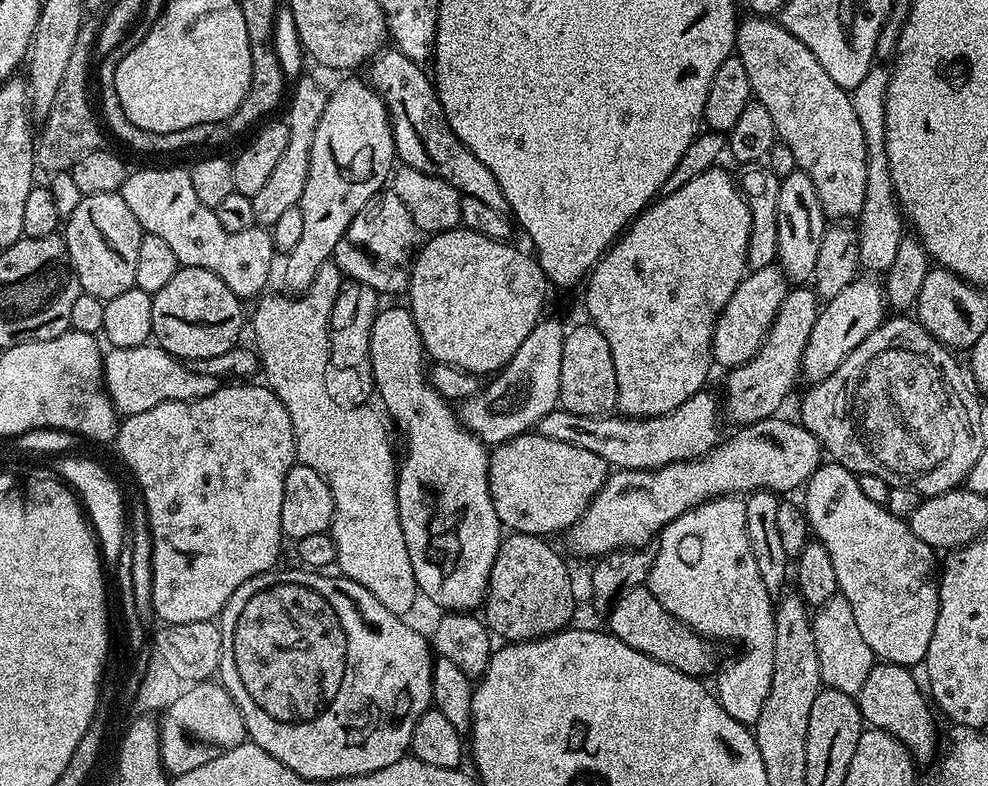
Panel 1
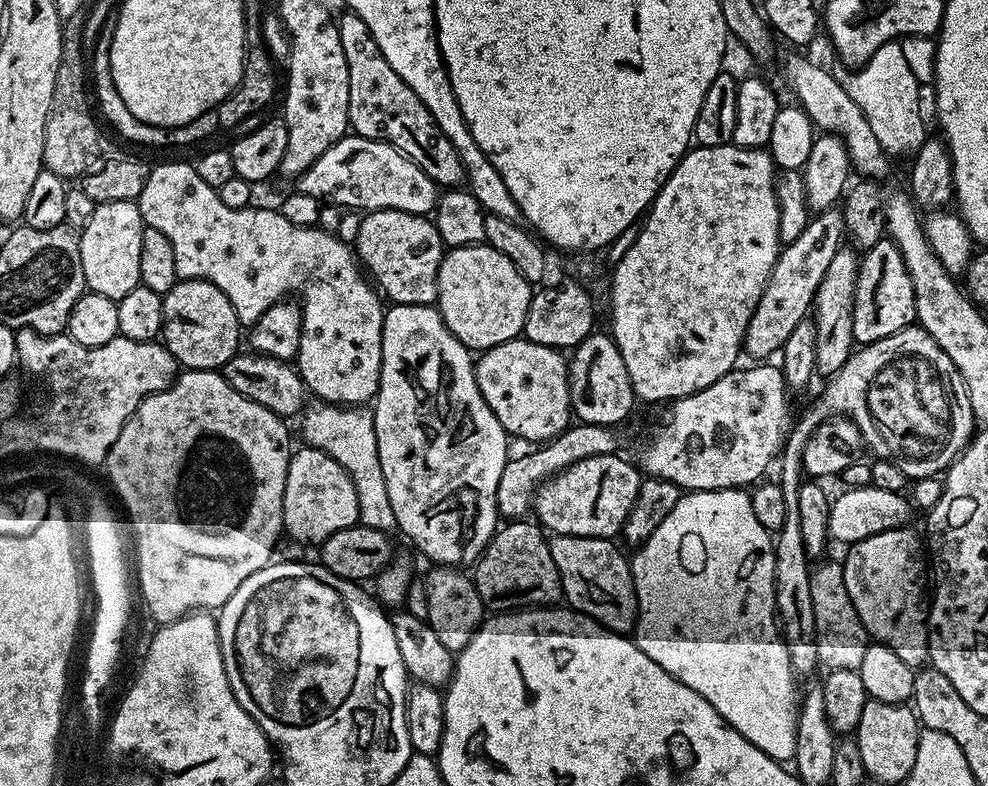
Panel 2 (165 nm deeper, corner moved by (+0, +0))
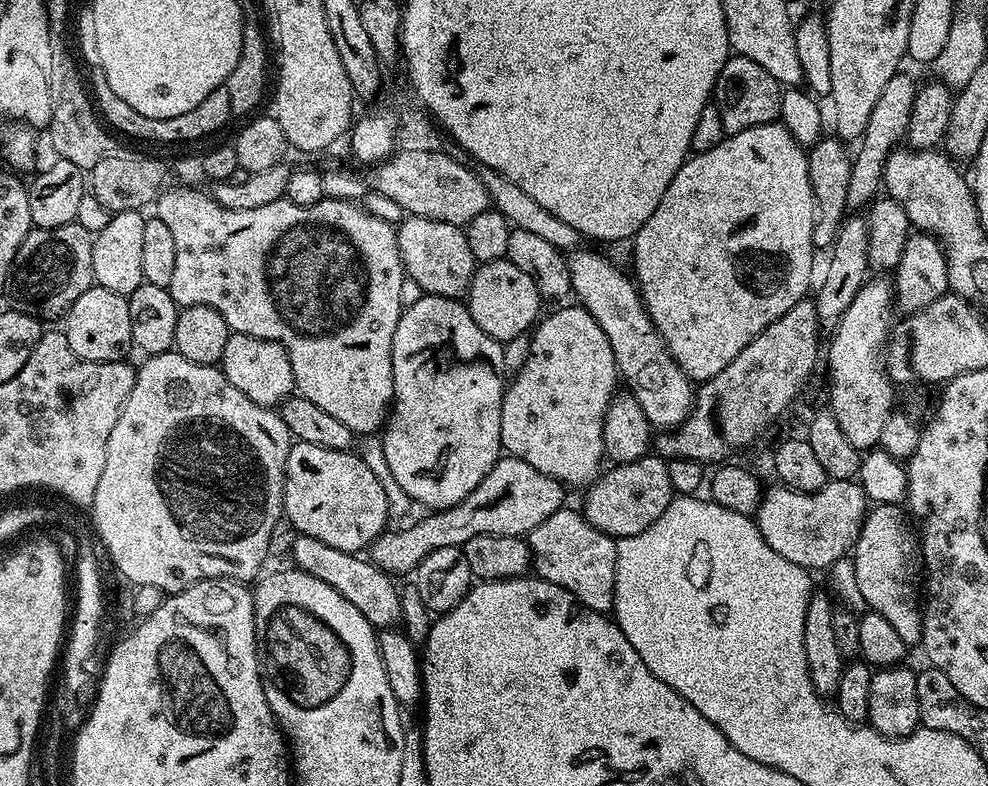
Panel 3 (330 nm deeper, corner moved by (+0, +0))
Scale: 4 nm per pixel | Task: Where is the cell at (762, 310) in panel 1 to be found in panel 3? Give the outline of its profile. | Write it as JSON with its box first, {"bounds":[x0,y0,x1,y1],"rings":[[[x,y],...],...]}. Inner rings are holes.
{"bounds":[848,70,918,209],"rings":[[[904,70],[896,72],[894,78],[886,82],[886,90],[882,90],[882,98],[878,98],[878,103],[874,105],[874,110],[870,114],[870,122],[866,122],[864,135],[858,141],[860,149],[852,156],[850,190],[848,191],[849,209],[867,209],[872,201],[881,195],[886,162],[892,153],[901,147],[902,141],[907,137],[908,123],[918,84],[917,81],[912,81],[906,72]]]}

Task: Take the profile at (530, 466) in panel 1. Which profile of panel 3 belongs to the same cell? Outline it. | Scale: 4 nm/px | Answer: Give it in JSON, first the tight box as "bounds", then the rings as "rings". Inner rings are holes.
{"bounds":[582,454,674,538],"rings":[[[649,454],[629,464],[617,464],[601,471],[587,489],[588,497],[584,500],[582,515],[598,530],[608,536],[619,538],[642,534],[646,526],[658,522],[674,499],[670,480],[668,460],[656,454]]]}

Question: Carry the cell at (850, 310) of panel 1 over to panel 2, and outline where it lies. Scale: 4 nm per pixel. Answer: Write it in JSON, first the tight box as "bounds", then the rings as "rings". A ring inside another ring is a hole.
{"bounds":[854,239,917,345],"rings":[[[891,239],[878,241],[873,248],[863,253],[860,270],[856,275],[856,293],[854,294],[854,341],[857,345],[871,344],[878,339],[893,335],[904,327],[917,323],[914,304],[914,282],[902,262],[902,254]]]}

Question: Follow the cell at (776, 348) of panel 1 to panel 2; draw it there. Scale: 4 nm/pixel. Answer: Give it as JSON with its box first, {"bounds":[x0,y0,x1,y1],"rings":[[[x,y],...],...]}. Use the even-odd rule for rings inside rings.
{"bounds":[814,246,861,378],"rings":[[[852,246],[841,247],[838,254],[834,254],[834,262],[830,262],[830,270],[826,270],[826,278],[822,278],[822,286],[818,286],[816,291],[816,299],[814,301],[814,323],[816,325],[816,370],[821,377],[827,378],[843,366],[843,363],[850,358],[854,351],[854,318],[852,311],[854,310],[854,294],[856,293],[856,275],[860,270],[861,257],[858,255],[857,249]]]}

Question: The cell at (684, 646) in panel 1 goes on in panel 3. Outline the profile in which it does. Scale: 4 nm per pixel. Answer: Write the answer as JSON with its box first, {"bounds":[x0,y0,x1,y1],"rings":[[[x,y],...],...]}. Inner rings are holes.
{"bounds":[526,506,616,614],"rings":[[[571,506],[559,508],[542,526],[535,526],[526,536],[532,551],[535,575],[562,586],[580,604],[605,614],[613,611],[614,574],[616,573],[616,540],[598,530]]]}

